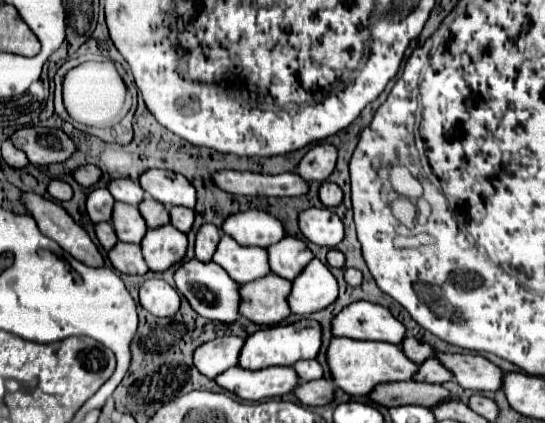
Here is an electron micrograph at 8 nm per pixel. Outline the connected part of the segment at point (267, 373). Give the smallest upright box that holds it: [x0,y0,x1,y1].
[215,366,299,402]

